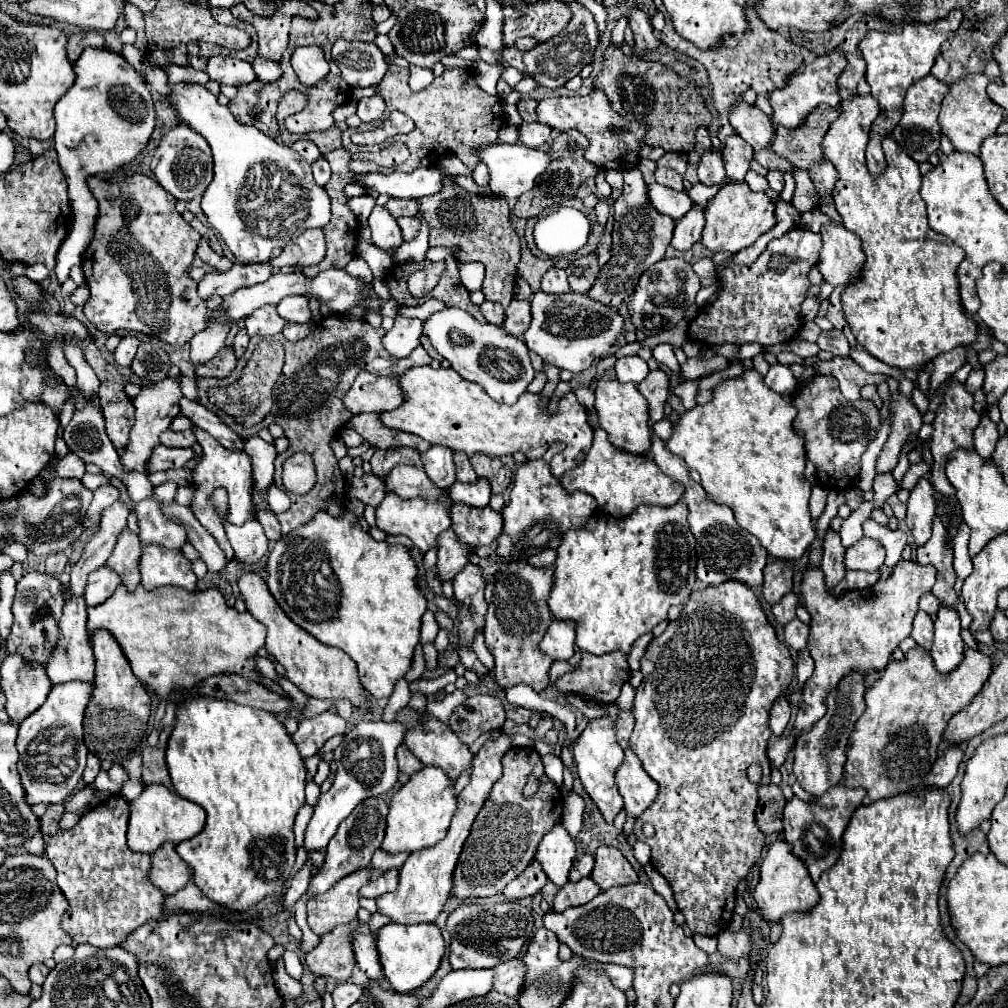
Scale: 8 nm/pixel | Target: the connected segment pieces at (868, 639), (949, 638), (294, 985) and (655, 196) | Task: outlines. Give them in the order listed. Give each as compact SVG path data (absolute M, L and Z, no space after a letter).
M899 561L893 567L893 575L887 581L879 581L869 589L847 591L841 597L831 597L825 591L825 579L821 569L807 569L801 583L801 599L805 609L811 613L811 635L807 649L815 661L815 671L803 687L803 699L799 703L799 713L795 721L793 737L771 737L767 745L767 757L771 767L779 769L785 763L789 747L795 745L799 733L811 729L815 721L825 715L825 697L851 669L869 671L885 669L891 661L891 653L897 645L909 637L913 627L913 617L917 613L917 603L923 593L929 593L935 583L935 569L931 565L919 565L915 561Z
M943 605L937 613L935 639L933 639L933 647L931 647L931 657L935 661L935 667L941 673L953 671L963 659L965 643L961 641L959 631L961 631L961 627L959 627L957 609Z
M277 959L277 961L275 961L273 977L275 977L277 991L281 993L281 997L283 997L285 1001L287 1001L287 999L297 999L297 997L303 993L301 981L297 981L297 979L293 979L293 977L287 975L285 965L283 965L283 959Z
M649 183L647 185L647 197L649 203L657 209L657 213L667 215L671 219L681 219L693 205L693 201L689 199L687 193L677 193L669 187L657 185L657 183Z

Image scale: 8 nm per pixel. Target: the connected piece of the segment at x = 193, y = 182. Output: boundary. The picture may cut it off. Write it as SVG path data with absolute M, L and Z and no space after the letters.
M175 125L159 143L153 161L151 161L151 171L155 167L155 179L157 183L171 193L175 199L191 201L195 197L201 197L207 189L207 185L213 179L213 157L207 141L193 131L187 125Z

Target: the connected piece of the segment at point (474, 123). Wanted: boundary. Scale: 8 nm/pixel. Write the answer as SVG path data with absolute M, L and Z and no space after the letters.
M389 65L387 75L377 85L379 95L385 99L387 105L385 115L389 115L391 111L401 111L415 123L415 131L411 131L409 135L397 135L397 141L403 141L411 153L405 163L397 165L397 171L411 173L417 167L429 167L435 163L437 155L443 153L453 153L463 161L463 165L475 169L479 161L473 149L497 143L501 121L505 121L501 99L487 95L475 83L475 71L467 73L467 69L461 67L447 69L441 77L435 77L433 83L419 93L411 91L407 81L409 81L409 69Z

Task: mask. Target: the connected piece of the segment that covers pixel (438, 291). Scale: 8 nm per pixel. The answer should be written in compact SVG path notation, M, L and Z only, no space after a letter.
M447 257L445 259L445 273L439 281L439 285L429 293L429 297L443 301L447 307L459 307L465 309L467 313L471 313L479 323L485 323L485 317L481 315L481 311L477 309L477 305L471 303L469 299L469 291L461 285L459 281L459 269L457 269L457 259L455 257Z

